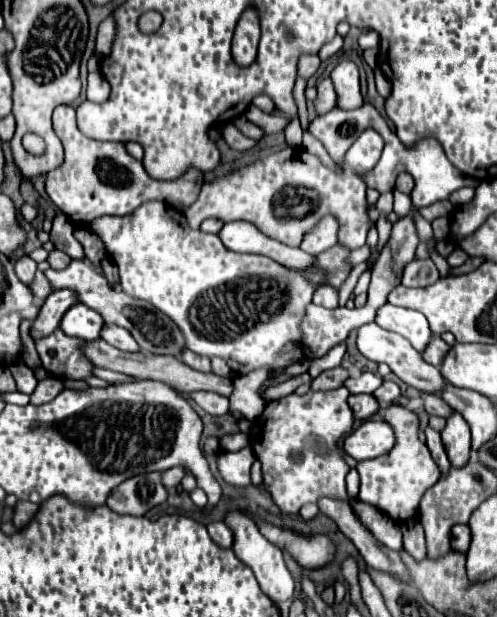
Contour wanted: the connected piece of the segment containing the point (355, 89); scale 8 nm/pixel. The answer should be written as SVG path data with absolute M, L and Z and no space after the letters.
M345 59L331 71L331 81L337 89L341 109L359 109L363 107L363 97L359 91L359 69L353 61Z

